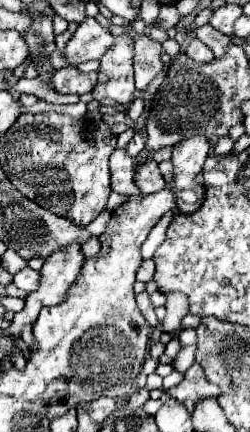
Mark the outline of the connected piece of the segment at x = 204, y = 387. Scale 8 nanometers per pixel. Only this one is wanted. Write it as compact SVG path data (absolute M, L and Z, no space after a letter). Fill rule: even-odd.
M193 364L191 370L185 374L185 380L181 384L177 384L175 388L171 388L169 394L173 398L177 398L179 402L183 402L191 413L199 400L209 398L209 396L217 396L219 388L211 386L211 382L207 382L203 378L203 370L199 370L199 366Z

